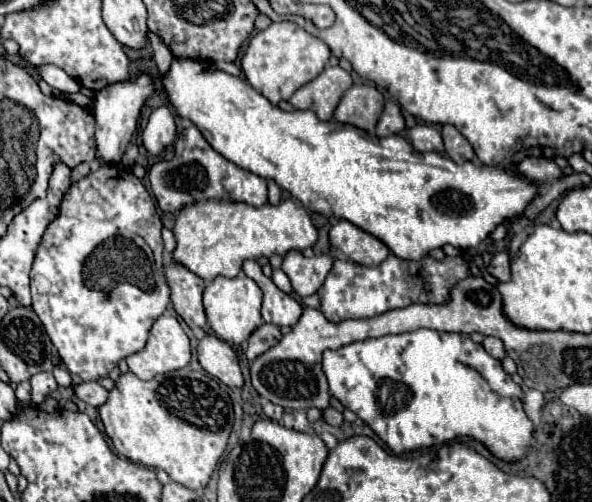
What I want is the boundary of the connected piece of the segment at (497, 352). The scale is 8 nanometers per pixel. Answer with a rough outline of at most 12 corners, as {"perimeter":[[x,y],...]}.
{"perimeter":[[485,337],[483,347],[495,359],[505,357],[503,343],[497,337]]}

